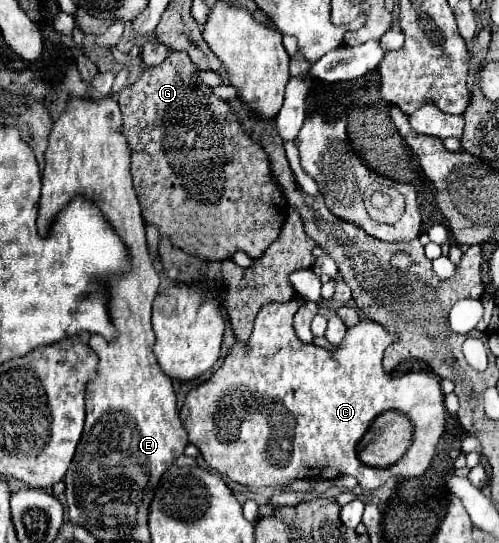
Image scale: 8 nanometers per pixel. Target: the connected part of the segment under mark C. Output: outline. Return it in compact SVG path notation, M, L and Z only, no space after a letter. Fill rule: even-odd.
M301 298L291 300L291 304L265 304L255 318L255 328L249 342L245 346L235 342L227 352L223 366L213 372L205 384L187 394L179 416L189 434L189 442L199 448L205 462L213 470L251 488L287 484L297 478L319 480L349 474L359 480L361 488L375 490L391 476L423 476L433 460L437 442L445 428L441 380L429 371L412 371L403 376L391 376L385 372L382 364L384 351L395 338L393 334L387 334L381 324L371 320L361 320L355 328L347 328L347 336L335 354L315 344L303 344L295 336L291 320L301 304ZM387 410L401 412L413 422L413 442L405 456L391 468L371 468L359 460L357 444L365 436L371 422Z

